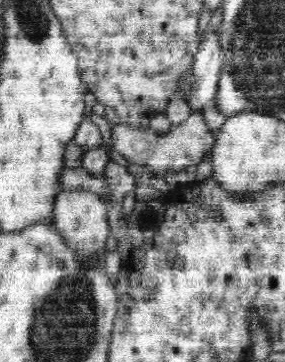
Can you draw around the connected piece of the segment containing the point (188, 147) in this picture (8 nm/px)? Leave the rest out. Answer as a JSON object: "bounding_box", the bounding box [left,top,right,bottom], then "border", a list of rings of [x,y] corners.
{"bounding_box":[111,111,218,176],"border":[[[202,111],[192,112],[190,117],[178,125],[172,124],[165,134],[156,134],[150,128],[138,128],[124,123],[111,124],[111,141],[113,148],[132,164],[148,166],[157,176],[165,171],[180,171],[188,166],[198,165],[206,159],[213,158],[214,147],[218,145],[217,136],[212,133]]]}

